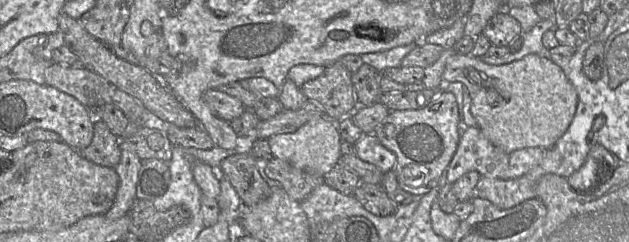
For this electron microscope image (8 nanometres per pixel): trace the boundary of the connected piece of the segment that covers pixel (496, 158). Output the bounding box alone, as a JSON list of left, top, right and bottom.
[446,126,546,184]

